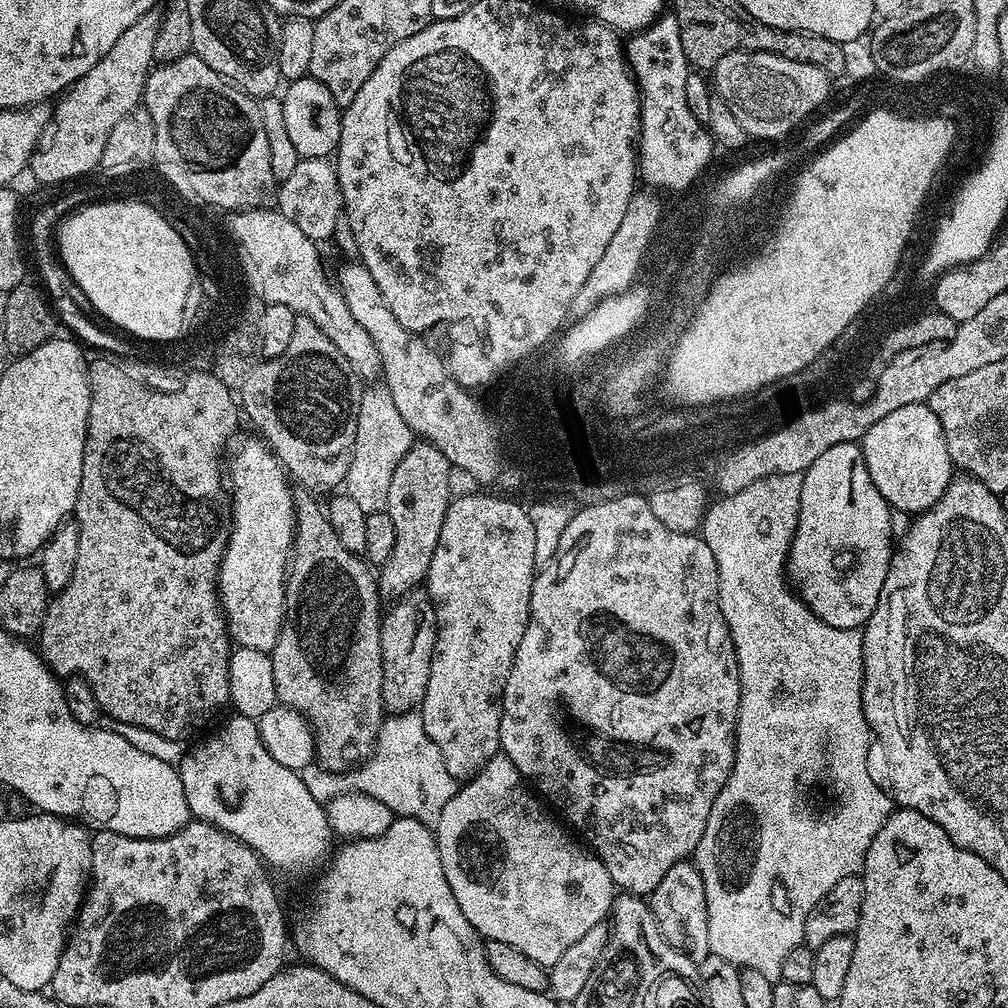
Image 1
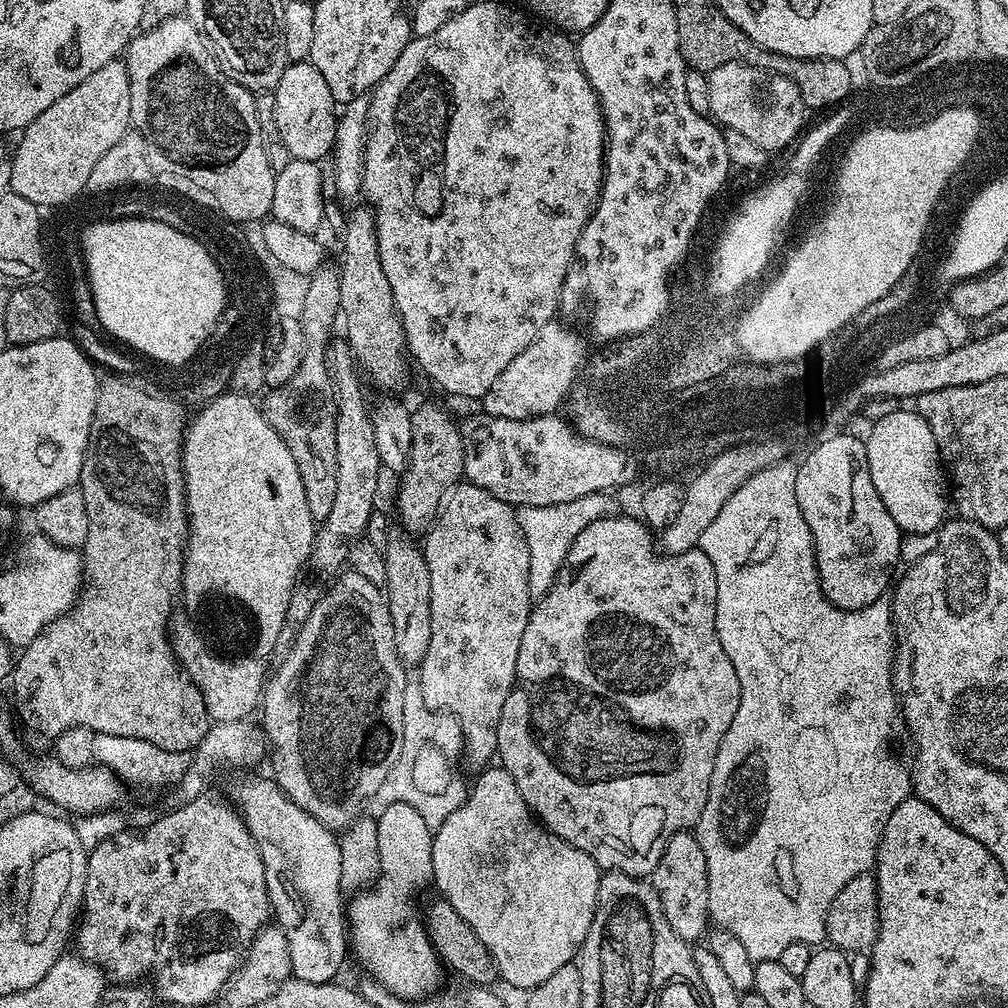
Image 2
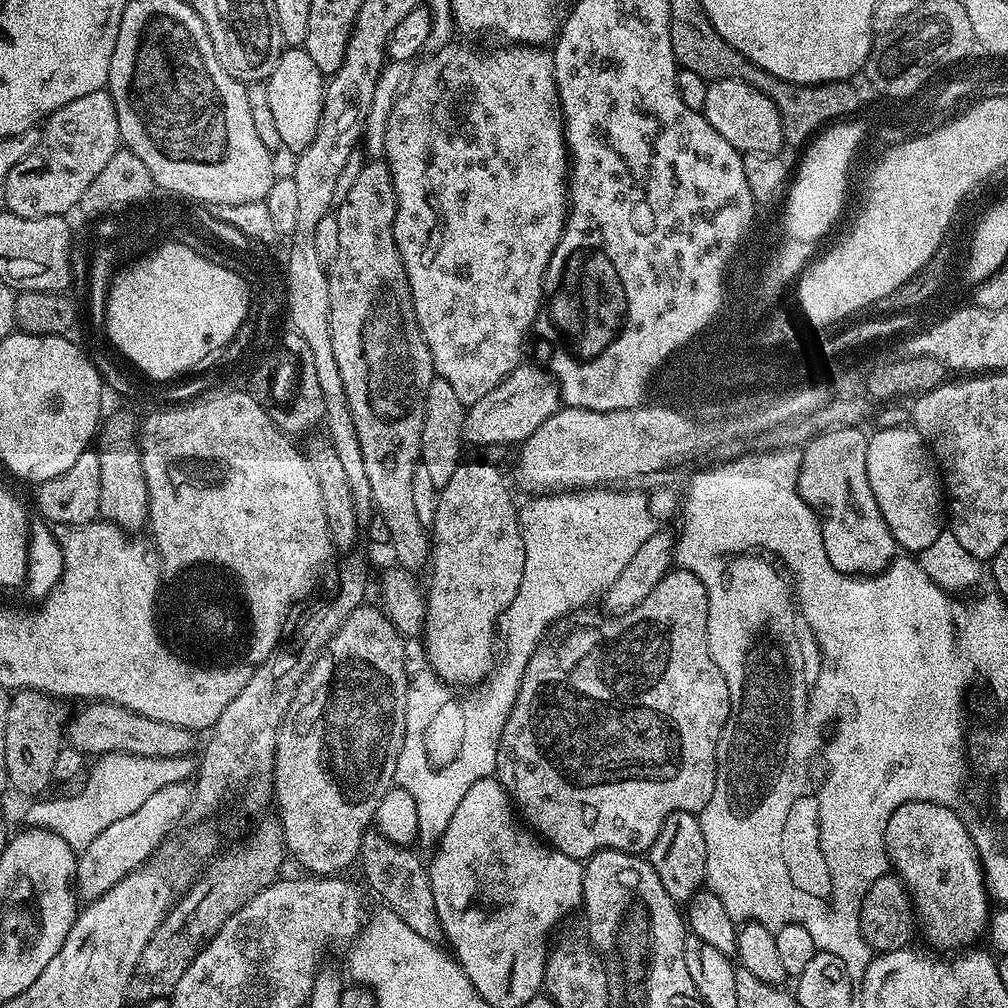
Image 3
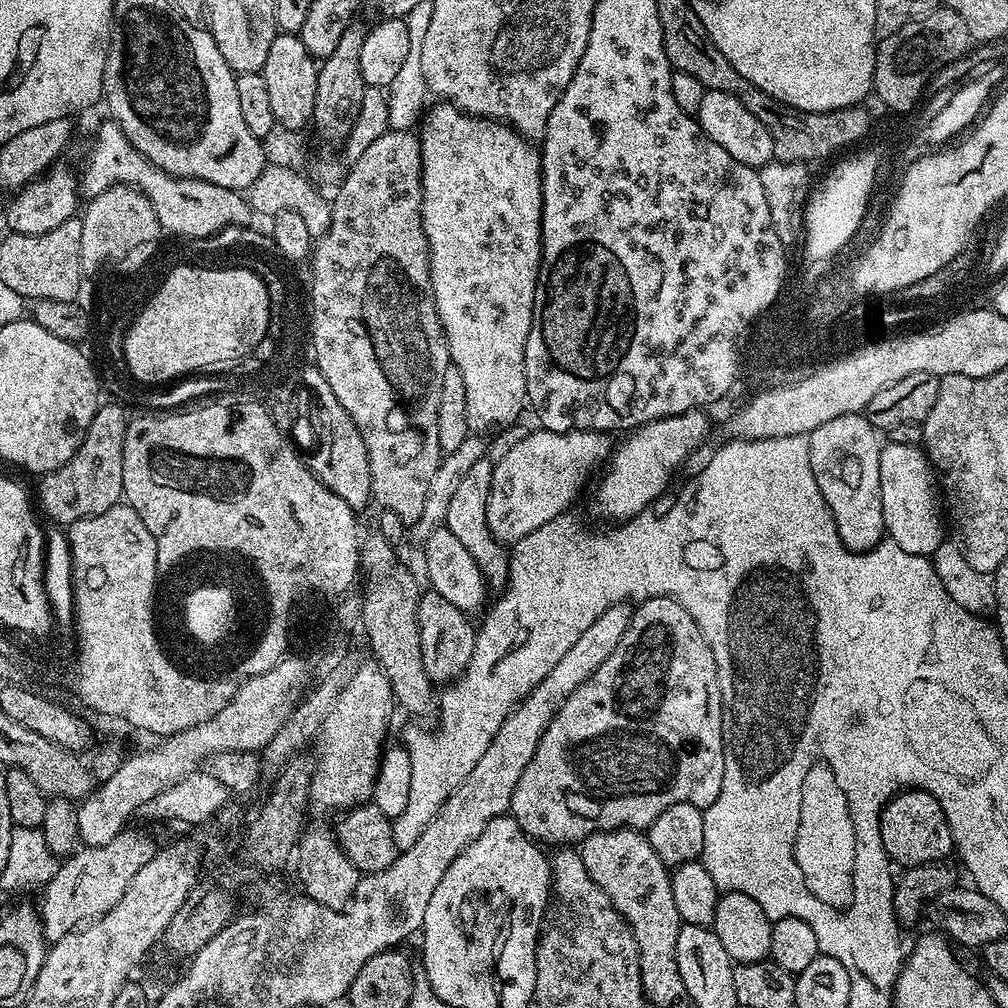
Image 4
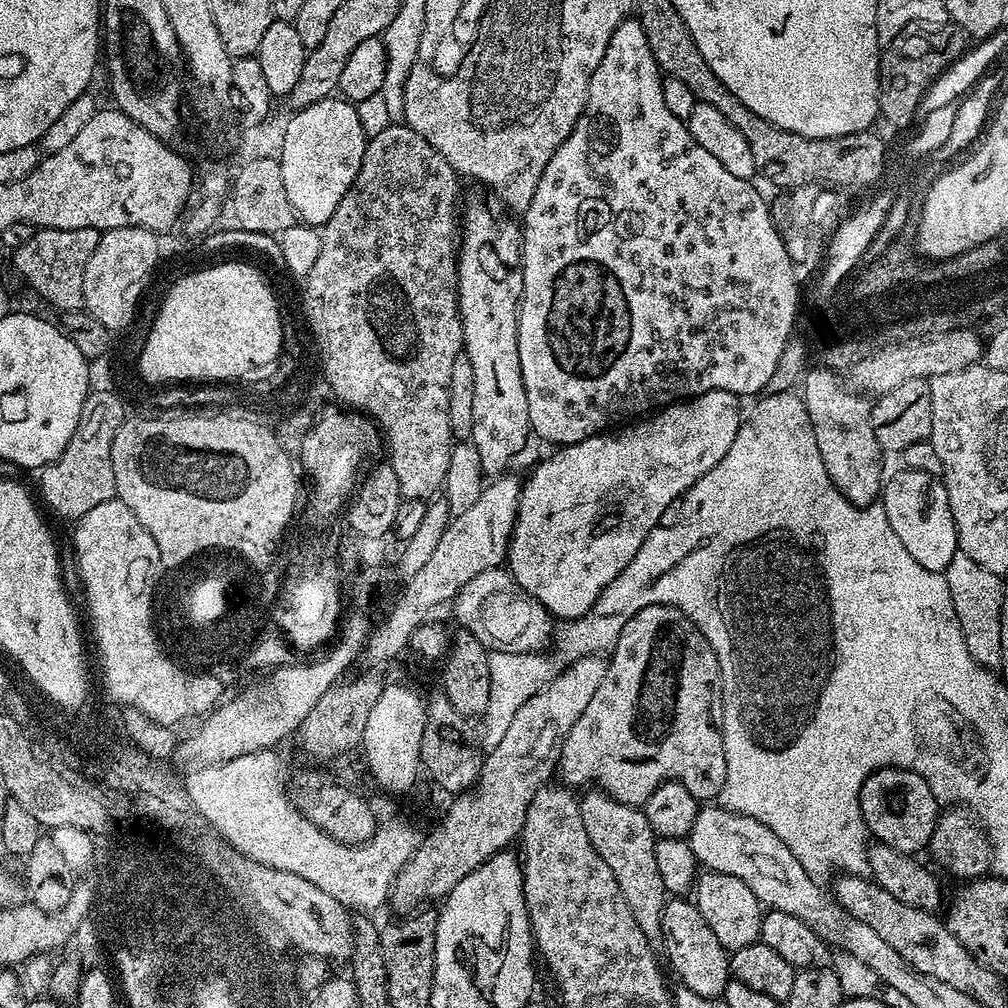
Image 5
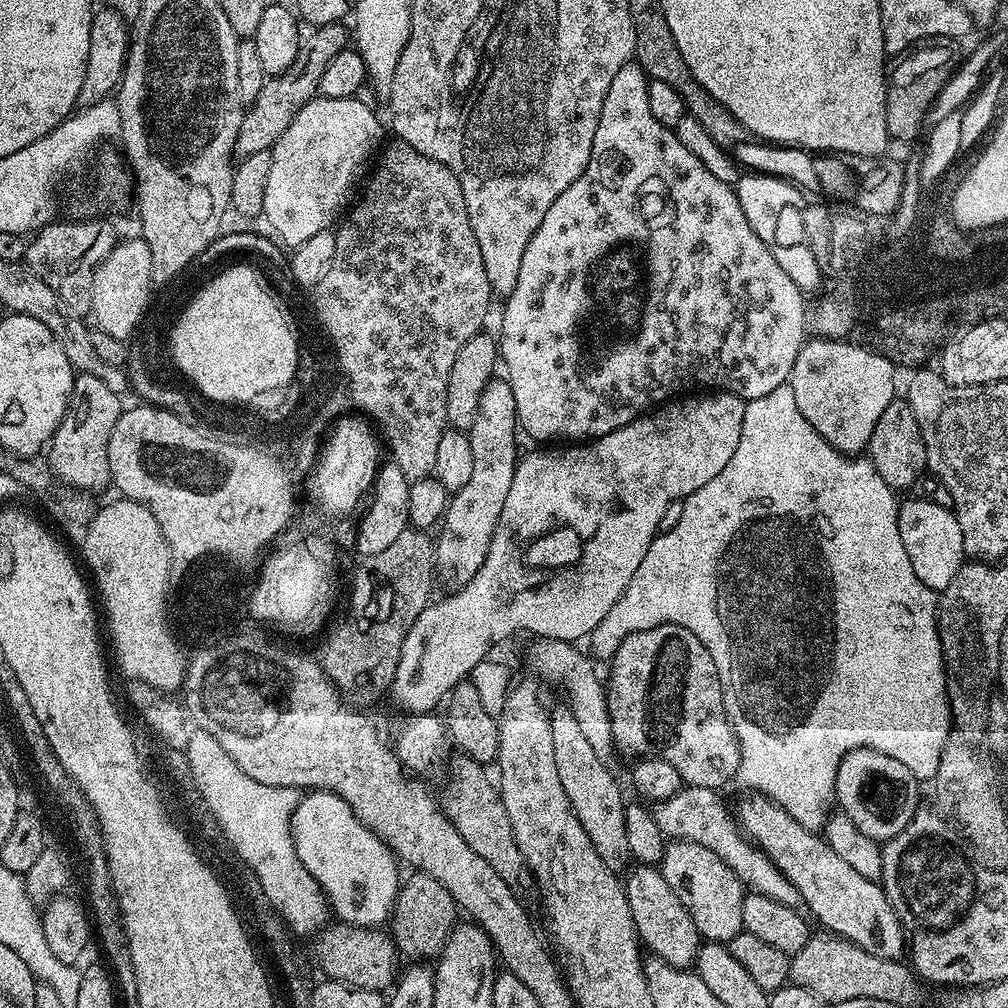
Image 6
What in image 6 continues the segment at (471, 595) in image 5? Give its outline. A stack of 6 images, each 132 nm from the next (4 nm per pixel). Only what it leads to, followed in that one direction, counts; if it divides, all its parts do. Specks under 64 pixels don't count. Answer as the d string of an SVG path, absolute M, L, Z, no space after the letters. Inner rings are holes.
M536 640L528 652L533 668L546 680L566 684L566 697L569 708L577 719L585 739L593 747L594 754L604 761L611 761L615 755L613 742L612 719L609 718L608 700L605 685L598 676L593 659L582 654L571 641L567 640Z

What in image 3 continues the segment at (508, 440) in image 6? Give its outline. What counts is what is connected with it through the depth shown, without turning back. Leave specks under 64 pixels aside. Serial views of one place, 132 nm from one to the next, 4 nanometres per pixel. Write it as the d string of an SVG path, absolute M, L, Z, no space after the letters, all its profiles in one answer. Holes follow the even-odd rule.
M516 42L508 46L512 48L496 48L488 53L456 43L435 49L431 53L433 56L425 55L415 65L417 68L413 70L412 76L410 72L406 87L390 110L383 159L388 165L396 191L396 221L392 229L402 266L406 270L406 279L410 282L416 321L422 336L426 338L426 344L430 346L437 377L450 382L460 401L467 406L490 394L490 390L494 390L494 386L502 383L521 363L520 351L524 348L524 335L533 331L536 316L540 313L544 299L544 275L562 238L564 224L568 221L570 153L564 138L564 118L560 110L551 51Z

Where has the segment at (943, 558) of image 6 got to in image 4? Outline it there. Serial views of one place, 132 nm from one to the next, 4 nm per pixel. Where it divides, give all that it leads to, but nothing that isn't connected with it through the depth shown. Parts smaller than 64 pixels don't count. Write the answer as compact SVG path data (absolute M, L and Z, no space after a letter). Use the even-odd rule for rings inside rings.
M891 442L881 447L880 493L887 539L902 546L906 554L931 557L946 540L946 520L942 515L938 477L923 447Z

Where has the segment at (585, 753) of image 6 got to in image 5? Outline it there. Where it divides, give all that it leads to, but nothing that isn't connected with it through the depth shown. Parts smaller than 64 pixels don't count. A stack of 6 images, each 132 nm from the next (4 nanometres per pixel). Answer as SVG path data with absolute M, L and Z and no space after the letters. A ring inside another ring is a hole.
M588 790L583 795L579 797L580 813L590 846L594 846L594 850L598 850L598 858L610 866L610 874L614 874L618 890L622 890L622 898L626 898L626 906L630 906L630 914L634 914L634 922L638 922L642 934L646 934L654 946L659 945L666 893L662 874L658 874L658 858L654 858L656 833L639 807L618 802L599 790Z

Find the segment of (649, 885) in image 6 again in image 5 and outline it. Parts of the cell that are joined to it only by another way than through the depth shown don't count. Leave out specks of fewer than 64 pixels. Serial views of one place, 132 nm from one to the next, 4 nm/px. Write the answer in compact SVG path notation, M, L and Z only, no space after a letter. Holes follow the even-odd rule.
M672 898L665 903L664 913L662 914L662 938L660 939L660 944L662 945L662 949L664 948L664 956L663 959L666 961L668 959L668 964L672 967L672 972L674 975L680 979L679 983L683 985L683 987L689 988L690 990L694 990L694 994L702 994L702 998L710 998L711 1000L723 997L724 991L726 990L726 986L728 985L730 979L730 973L728 971L728 961L730 959L730 954L725 948L722 946L722 942L718 942L717 936L714 935L714 930L710 930L710 926L706 922L706 918L702 918L702 914L698 909L696 909L695 903L691 899L688 898Z

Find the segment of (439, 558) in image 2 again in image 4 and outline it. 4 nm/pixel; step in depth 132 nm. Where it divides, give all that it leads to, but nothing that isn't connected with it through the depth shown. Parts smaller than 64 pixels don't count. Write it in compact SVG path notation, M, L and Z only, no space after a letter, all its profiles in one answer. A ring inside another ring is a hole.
M485 458L474 462L462 478L462 483L454 493L454 499L450 501L450 510L446 527L453 532L456 539L460 539L462 545L473 556L474 562L480 567L481 574L491 587L497 590L503 589L508 582L508 564L510 561L509 553L505 545L492 537L492 532L488 529L486 522L486 506L488 505L488 495L492 489L492 465L491 459Z

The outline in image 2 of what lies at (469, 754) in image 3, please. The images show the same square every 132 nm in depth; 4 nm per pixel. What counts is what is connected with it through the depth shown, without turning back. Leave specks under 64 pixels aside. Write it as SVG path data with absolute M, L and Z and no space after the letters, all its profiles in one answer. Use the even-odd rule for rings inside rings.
M595 492L586 494L586 498L574 498L574 502L562 502L558 506L530 506L519 509L520 529L526 538L526 550L530 550L528 585L533 598L542 597L550 590L576 535L590 522L600 520L613 511L612 498L611 495Z

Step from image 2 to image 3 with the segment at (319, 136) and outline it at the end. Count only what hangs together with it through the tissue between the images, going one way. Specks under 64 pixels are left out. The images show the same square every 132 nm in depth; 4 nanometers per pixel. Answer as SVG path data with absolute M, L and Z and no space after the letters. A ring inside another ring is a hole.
M288 46L278 58L278 66L274 66L266 83L270 94L270 111L274 113L281 145L289 148L292 154L299 154L306 150L306 146L310 146L310 142L314 142L314 134L318 134L326 77L318 70L318 66L314 66L314 61L303 46Z

